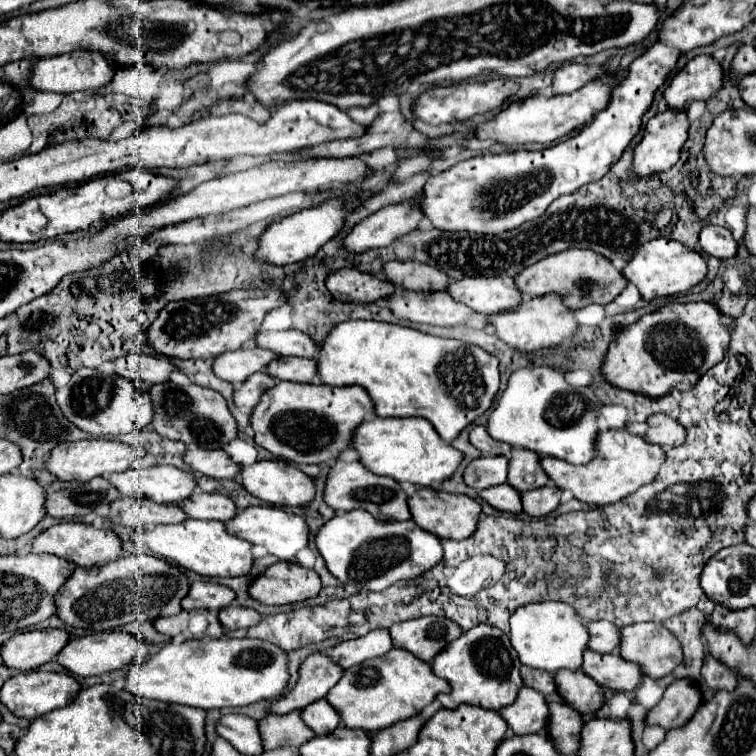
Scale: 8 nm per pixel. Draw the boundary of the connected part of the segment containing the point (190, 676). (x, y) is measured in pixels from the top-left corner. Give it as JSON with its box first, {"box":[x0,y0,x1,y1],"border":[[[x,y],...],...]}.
{"box":[125,638,287,710],"border":[[[217,638],[207,642],[185,640],[183,644],[165,644],[155,656],[129,668],[125,690],[147,700],[213,710],[277,698],[287,686],[287,680],[287,654],[275,644],[255,638]]]}

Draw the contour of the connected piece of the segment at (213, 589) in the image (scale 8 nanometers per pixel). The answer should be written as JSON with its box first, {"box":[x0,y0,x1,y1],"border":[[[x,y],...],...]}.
{"box":[181,582,235,610],"border":[[[193,582],[181,600],[183,610],[221,610],[235,602],[235,592],[217,582]]]}

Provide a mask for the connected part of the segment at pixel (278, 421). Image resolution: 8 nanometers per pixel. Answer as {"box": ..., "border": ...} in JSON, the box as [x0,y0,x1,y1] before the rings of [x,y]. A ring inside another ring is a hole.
{"box":[251,382,373,464],"border":[[[277,382],[253,408],[251,428],[255,430],[255,444],[273,456],[293,464],[323,464],[335,460],[341,450],[347,450],[353,428],[373,414],[373,400],[357,386],[333,388],[327,384]]]}

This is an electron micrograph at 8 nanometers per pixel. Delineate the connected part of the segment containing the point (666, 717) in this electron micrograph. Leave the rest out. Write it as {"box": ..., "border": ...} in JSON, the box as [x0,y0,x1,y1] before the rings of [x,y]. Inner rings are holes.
{"box":[647,680,701,730],"border":[[[677,680],[663,692],[657,706],[647,712],[647,726],[663,726],[665,730],[685,726],[701,704],[701,690],[691,680]]]}

